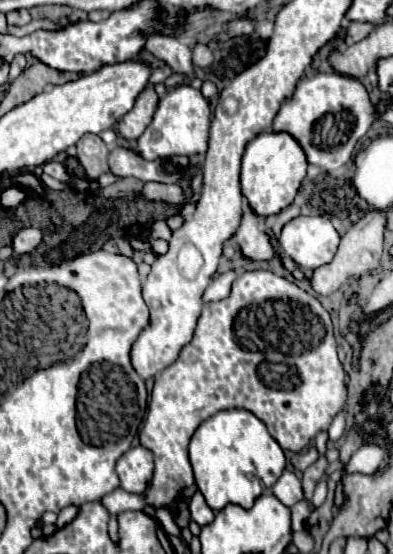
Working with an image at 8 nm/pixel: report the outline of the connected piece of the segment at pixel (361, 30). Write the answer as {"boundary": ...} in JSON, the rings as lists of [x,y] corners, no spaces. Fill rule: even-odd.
{"boundary":[[[350,23],[348,33],[346,33],[346,45],[354,45],[354,43],[362,41],[364,37],[370,35],[372,29],[374,29],[372,23]]]}

